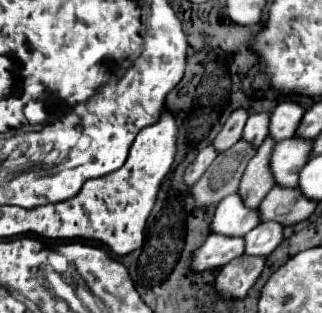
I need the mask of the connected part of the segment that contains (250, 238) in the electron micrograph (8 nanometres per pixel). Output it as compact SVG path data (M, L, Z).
M264 221L258 227L254 227L244 239L246 239L246 251L248 255L270 255L284 239L284 225L276 221Z

